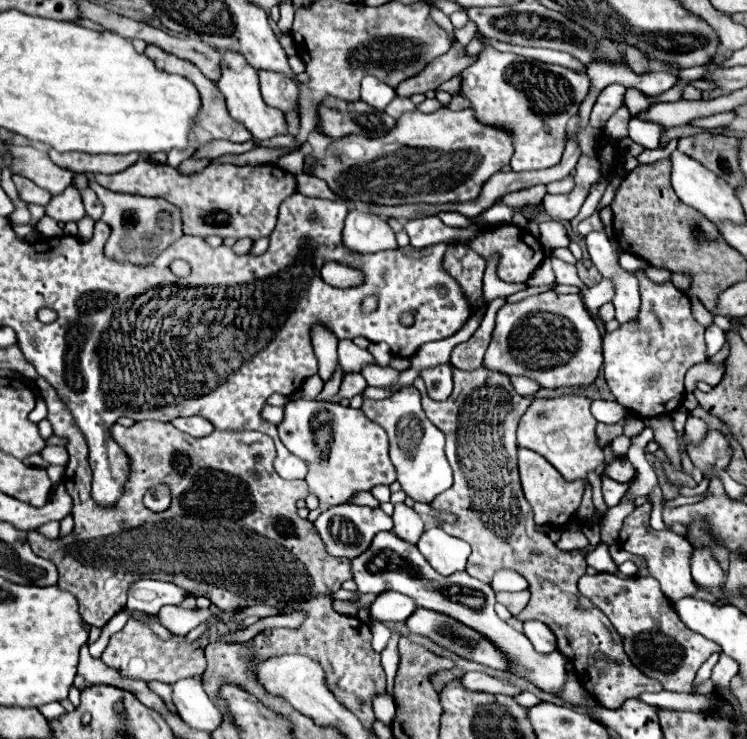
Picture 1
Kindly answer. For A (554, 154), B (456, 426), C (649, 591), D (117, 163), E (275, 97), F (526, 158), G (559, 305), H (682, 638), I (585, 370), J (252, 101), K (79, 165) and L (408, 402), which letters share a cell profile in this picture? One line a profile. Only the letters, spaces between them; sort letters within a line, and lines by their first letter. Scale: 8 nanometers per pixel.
A F
B
C H
D K
E
G I
J
L

